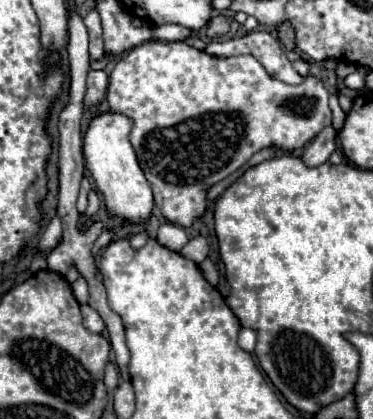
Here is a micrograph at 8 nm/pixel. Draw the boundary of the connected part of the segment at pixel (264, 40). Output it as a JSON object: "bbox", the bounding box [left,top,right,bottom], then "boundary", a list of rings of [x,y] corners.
{"bbox":[205,32,303,84],"boundary":[[[247,32],[241,38],[233,38],[227,42],[209,42],[205,48],[207,54],[213,56],[237,56],[251,54],[255,56],[267,70],[269,76],[285,82],[285,84],[301,84],[303,76],[295,72],[291,60],[281,50],[281,42],[273,38],[269,32]]]}

